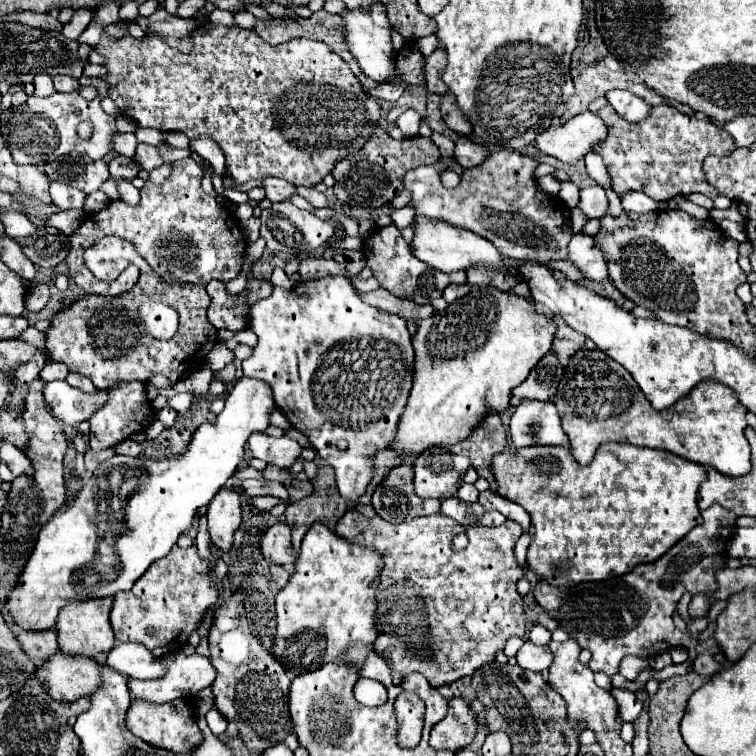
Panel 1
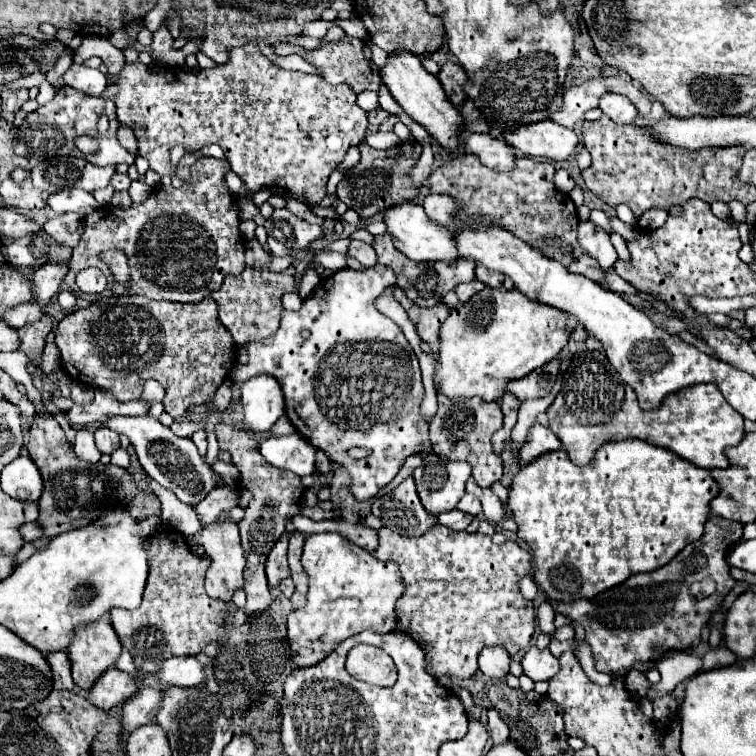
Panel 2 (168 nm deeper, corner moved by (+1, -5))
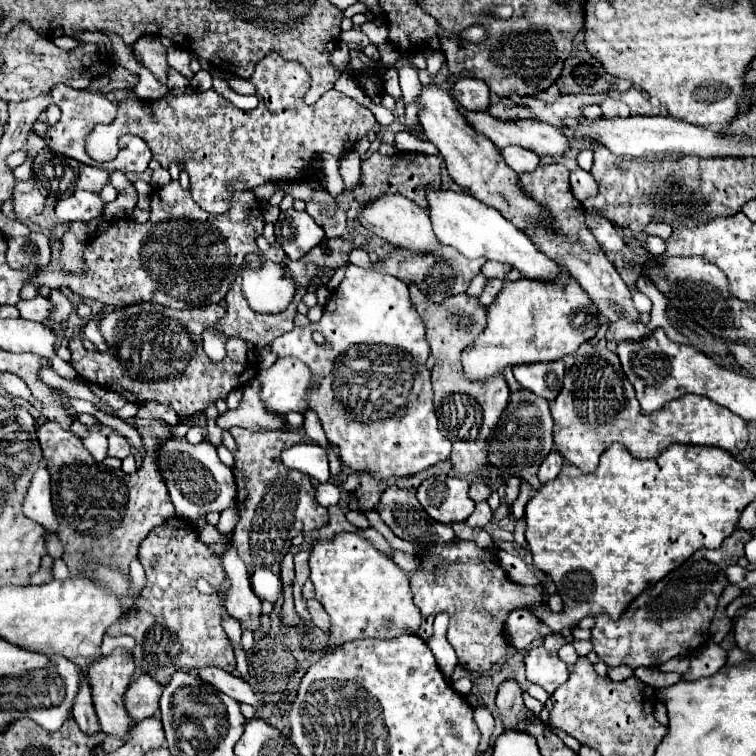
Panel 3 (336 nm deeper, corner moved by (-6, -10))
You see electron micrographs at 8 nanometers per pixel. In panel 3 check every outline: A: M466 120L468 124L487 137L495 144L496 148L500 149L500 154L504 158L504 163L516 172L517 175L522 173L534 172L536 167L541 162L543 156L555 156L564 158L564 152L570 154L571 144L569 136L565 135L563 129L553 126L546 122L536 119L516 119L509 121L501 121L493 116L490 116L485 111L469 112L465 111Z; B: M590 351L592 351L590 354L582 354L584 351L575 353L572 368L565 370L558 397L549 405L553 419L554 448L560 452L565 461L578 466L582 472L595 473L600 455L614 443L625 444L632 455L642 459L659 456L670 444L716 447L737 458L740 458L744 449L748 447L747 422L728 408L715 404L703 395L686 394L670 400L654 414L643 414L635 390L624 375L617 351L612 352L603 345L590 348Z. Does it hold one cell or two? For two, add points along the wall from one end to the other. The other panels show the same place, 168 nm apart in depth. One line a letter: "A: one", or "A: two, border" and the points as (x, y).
A: two, border (500, 149), (508, 144), (520, 145), (534, 151), (540, 157)
B: one

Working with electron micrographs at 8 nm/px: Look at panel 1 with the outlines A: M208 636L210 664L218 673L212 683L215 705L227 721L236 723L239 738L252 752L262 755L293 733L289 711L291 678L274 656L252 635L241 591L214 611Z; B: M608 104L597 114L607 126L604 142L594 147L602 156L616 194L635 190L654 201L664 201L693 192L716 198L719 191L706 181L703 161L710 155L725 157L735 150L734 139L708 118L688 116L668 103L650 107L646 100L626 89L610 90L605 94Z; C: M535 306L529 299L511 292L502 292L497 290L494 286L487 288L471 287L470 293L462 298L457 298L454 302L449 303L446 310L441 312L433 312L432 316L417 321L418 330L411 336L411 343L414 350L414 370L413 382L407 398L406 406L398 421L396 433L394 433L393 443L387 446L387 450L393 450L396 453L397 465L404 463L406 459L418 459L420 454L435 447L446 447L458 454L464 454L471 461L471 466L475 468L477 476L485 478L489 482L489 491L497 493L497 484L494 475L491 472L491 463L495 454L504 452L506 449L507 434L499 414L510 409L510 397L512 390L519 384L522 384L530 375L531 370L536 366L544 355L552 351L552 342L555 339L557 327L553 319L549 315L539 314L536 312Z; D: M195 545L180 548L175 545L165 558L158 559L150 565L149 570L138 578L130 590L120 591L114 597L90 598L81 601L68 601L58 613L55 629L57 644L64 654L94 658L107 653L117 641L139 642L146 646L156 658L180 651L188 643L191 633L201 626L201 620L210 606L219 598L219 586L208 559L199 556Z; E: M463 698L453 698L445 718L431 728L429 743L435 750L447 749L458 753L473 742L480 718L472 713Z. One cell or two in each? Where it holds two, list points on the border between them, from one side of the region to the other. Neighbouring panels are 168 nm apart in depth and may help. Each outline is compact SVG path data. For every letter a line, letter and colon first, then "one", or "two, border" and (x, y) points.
A: one
B: two, border (608, 103), (620, 116), (633, 122), (642, 121), (649, 114), (651, 107)
C: two, border (498, 414), (491, 411), (466, 437), (449, 449)
D: two, border (113, 597), (108, 618), (116, 641)
E: one

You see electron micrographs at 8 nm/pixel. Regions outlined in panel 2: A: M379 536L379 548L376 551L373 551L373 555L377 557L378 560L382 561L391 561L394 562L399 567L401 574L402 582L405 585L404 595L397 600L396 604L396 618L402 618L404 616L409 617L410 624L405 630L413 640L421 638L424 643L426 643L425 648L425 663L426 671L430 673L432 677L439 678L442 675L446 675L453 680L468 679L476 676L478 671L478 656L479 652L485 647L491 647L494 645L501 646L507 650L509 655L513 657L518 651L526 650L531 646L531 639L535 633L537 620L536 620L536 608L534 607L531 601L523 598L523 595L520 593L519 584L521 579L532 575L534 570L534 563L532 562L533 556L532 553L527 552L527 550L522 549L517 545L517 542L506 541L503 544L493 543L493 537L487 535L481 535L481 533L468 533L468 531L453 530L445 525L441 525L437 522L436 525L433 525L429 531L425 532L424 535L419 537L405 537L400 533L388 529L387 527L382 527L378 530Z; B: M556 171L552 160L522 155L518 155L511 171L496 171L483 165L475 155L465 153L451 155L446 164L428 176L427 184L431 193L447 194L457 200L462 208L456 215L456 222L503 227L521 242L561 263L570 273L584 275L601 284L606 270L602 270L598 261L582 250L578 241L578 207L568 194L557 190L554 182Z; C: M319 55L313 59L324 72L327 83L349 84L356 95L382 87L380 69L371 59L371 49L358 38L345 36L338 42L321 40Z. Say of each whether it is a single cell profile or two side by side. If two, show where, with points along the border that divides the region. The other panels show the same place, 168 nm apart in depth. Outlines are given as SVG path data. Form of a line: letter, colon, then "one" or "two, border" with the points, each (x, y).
A: one
B: one
C: one

